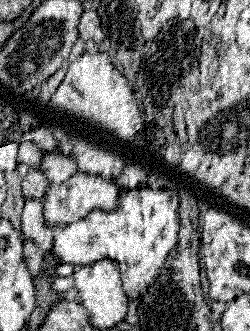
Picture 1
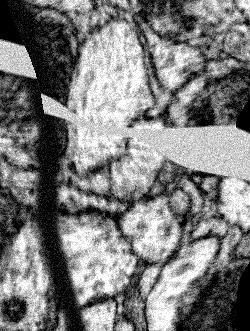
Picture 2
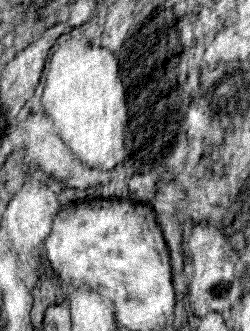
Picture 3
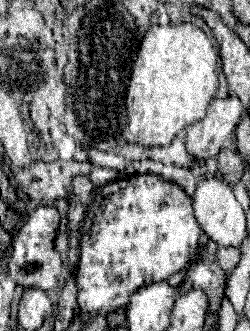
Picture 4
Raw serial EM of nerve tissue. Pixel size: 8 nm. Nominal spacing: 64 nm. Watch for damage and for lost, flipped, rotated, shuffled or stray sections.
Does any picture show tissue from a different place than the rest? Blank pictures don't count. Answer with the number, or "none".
none

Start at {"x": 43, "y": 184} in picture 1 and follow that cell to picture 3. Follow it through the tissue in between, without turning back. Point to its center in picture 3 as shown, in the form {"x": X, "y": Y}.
{"x": 14, "y": 177}

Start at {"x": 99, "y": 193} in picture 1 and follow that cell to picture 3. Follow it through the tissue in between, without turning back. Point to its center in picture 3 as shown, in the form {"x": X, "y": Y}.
{"x": 27, "y": 219}

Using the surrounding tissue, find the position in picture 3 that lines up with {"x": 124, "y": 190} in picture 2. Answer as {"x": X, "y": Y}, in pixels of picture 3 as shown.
{"x": 69, "y": 177}

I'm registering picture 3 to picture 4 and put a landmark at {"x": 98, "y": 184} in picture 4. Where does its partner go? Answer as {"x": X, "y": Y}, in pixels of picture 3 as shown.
{"x": 147, "y": 204}

